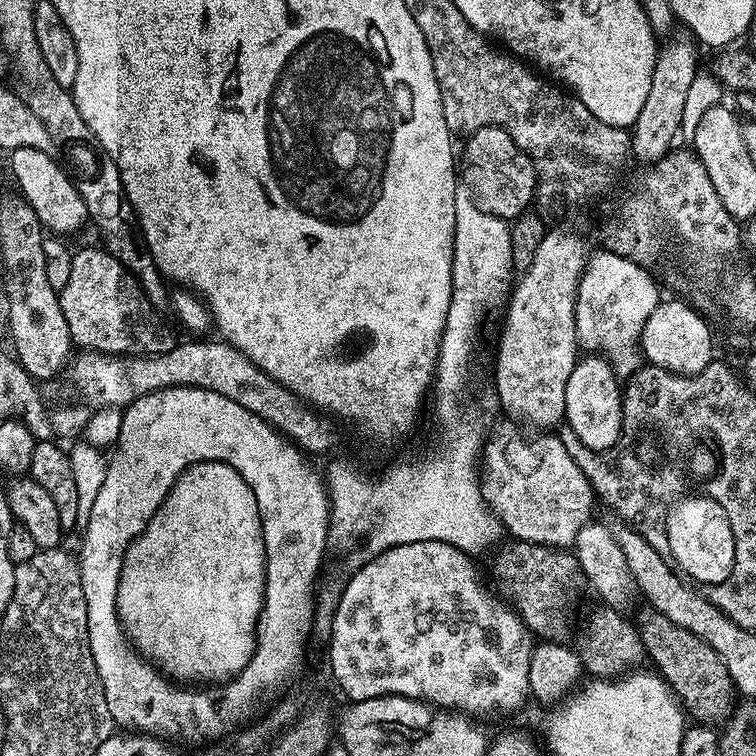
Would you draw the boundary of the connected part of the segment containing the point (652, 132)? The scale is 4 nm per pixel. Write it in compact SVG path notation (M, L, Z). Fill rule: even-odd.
M691 39L671 40L667 41L669 44L666 50L663 49L656 57L654 74L650 82L650 94L646 94L646 106L642 106L642 114L638 114L635 124L630 129L631 155L637 156L644 164L650 163L651 160L663 161L673 147L672 136L676 138L681 135L682 108L690 84L694 82L698 73L697 45Z

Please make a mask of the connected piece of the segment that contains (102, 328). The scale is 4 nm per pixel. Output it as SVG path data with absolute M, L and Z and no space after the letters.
M77 247L73 251L70 279L58 294L73 345L111 357L163 356L176 347L178 337L156 313L157 305L150 302L134 273L117 256L100 248Z

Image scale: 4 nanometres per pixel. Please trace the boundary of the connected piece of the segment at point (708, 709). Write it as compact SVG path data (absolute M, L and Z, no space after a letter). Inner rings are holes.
M644 606L634 620L638 625L645 657L652 659L651 667L675 692L691 719L710 725L727 720L734 707L734 685L722 658L718 658L718 654L714 654L714 650L702 642L702 638L690 634L690 630L678 626L678 622L670 622L666 614L651 606Z

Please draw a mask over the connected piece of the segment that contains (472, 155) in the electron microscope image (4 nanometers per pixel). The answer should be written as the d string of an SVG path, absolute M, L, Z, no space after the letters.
M494 125L486 126L482 130L471 133L464 144L464 156L462 152L462 180L468 183L467 191L470 193L476 205L486 214L497 216L498 219L505 222L511 222L517 216L523 216L533 207L536 194L536 185L538 183L538 173L536 165L522 149L506 134L504 128L495 128Z

